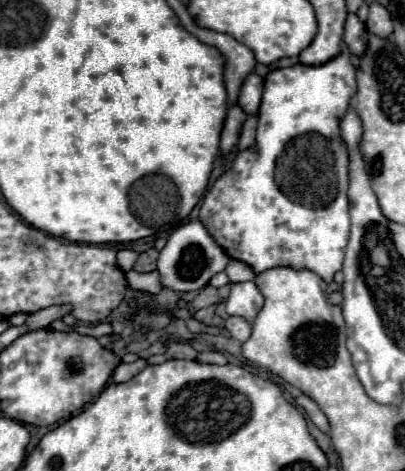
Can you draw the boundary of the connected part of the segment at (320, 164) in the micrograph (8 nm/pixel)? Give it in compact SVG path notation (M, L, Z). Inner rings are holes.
M343 47L343 51L323 63L323 65L291 65L285 69L275 69L265 77L265 93L263 93L263 109L259 109L259 127L257 127L257 145L253 149L247 151L239 151L231 165L229 171L225 171L213 185L213 189L209 189L209 193L203 199L203 205L199 209L199 221L205 225L207 233L215 239L215 243L225 249L225 253L233 259L239 259L243 263L247 263L253 273L261 273L265 269L271 267L279 267L279 265L289 265L293 269L311 269L313 273L317 273L323 281L331 283L333 275L341 269L343 263L343 255L345 255L345 247L347 247L347 237L349 237L349 201L347 201L347 189L349 189L349 155L347 155L347 145L341 139L341 131L339 131L339 121L341 117L345 117L351 97L355 95L357 85L355 85L355 67L349 61L349 51L347 47ZM309 135L321 135L325 137L327 145L309 145Z

